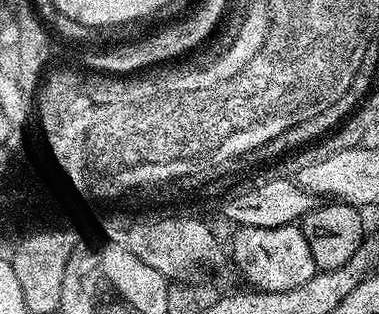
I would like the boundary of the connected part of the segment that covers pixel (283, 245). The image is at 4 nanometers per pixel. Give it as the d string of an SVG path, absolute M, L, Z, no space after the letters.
M299 224L286 227L239 227L232 237L232 261L249 281L253 290L261 293L290 291L317 273L314 255L306 244Z

